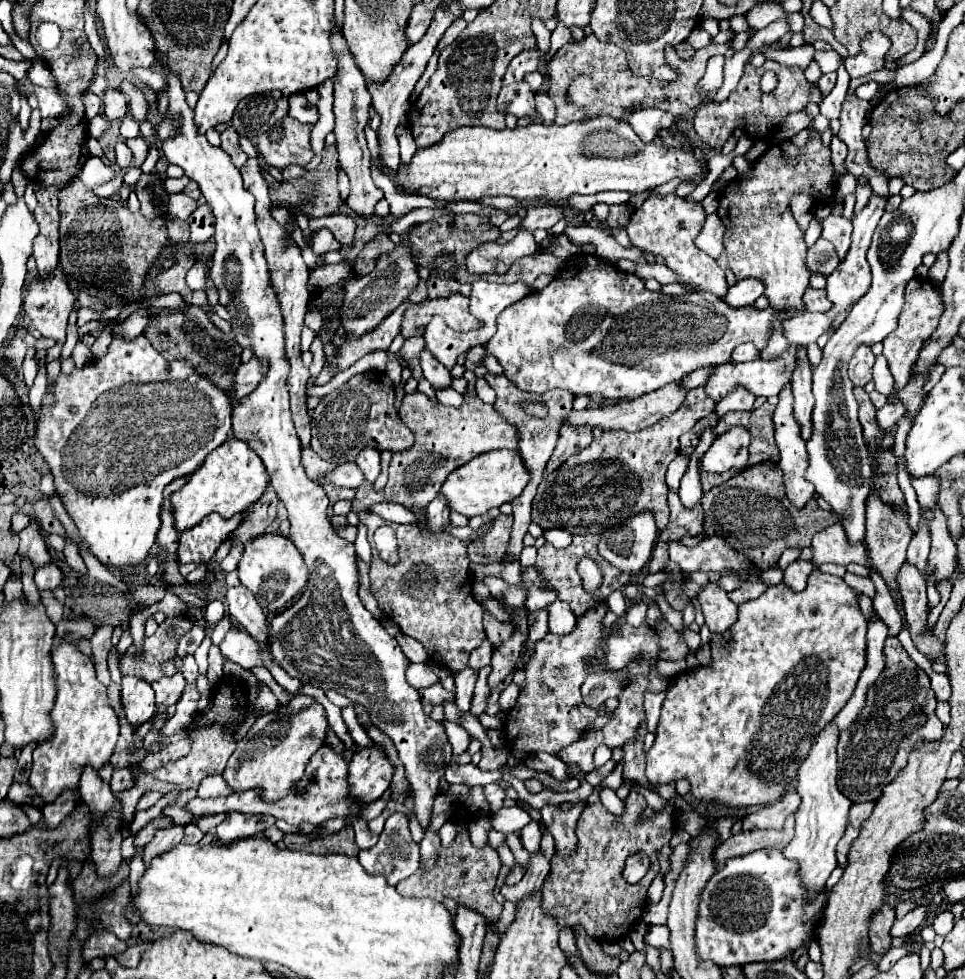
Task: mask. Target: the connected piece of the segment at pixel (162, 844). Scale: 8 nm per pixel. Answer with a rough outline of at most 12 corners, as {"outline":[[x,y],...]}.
{"outline":[[183,827],[159,829],[143,851],[149,865],[159,853],[167,853],[183,839]]}

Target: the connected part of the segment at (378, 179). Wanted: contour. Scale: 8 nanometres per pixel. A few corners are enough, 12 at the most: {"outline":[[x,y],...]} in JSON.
{"outline":[[371,158],[373,182],[383,191],[390,211],[399,220],[413,209],[442,208],[449,203],[399,193]]}

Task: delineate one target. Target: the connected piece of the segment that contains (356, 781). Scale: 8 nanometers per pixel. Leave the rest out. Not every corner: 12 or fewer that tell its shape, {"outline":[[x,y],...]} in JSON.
{"outline":[[375,745],[349,761],[349,793],[371,803],[389,787],[393,765]]}

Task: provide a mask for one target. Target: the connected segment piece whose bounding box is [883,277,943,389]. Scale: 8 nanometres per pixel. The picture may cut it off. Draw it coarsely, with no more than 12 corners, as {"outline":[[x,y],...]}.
{"outline":[[913,277],[899,325],[883,339],[895,389],[943,313],[937,287]]}

